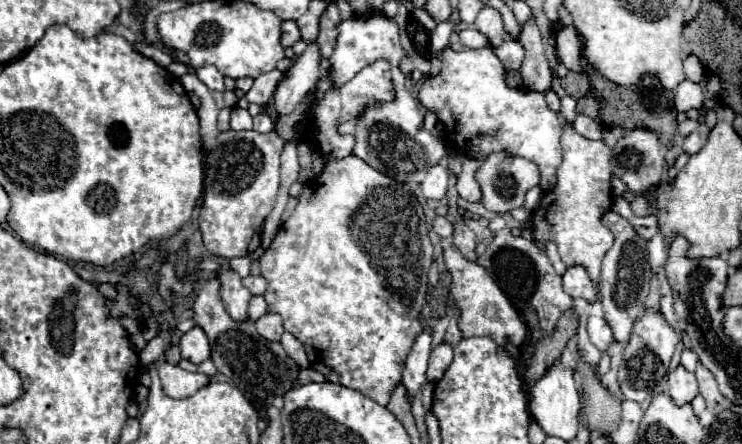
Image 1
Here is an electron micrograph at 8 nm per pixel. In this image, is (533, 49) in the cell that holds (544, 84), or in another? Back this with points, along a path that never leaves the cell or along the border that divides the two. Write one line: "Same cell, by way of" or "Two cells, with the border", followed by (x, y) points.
Same cell, by way of (544, 81)

